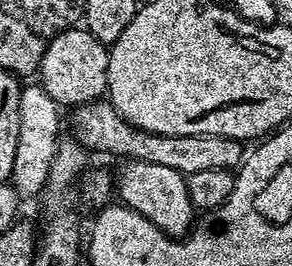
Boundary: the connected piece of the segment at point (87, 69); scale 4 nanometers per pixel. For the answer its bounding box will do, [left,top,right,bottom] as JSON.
[40,27,110,107]

